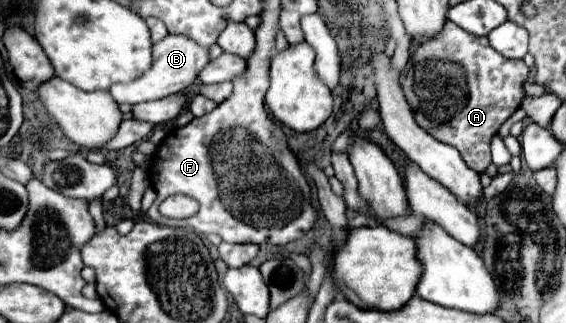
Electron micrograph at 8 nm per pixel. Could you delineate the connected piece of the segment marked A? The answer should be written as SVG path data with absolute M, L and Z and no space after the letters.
M447 21L441 35L425 39L417 49L413 47L413 55L401 75L401 85L419 127L441 143L455 147L473 171L483 173L491 165L489 143L493 135L525 97L523 83L527 75L529 69L523 61L499 55L487 37L475 37Z

